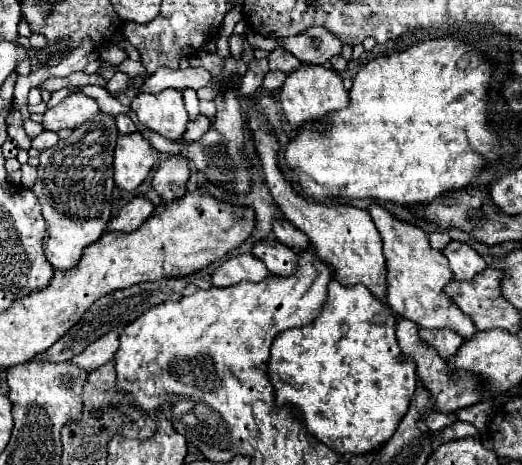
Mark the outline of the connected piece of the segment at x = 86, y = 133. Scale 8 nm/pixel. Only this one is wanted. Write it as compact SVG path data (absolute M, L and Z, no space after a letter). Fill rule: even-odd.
M98 112L98 116L82 126L74 128L70 138L60 140L58 146L40 154L38 180L32 192L38 196L42 214L48 226L46 258L56 270L70 270L80 260L86 246L96 242L112 212L112 160L120 132L116 120L110 114Z

